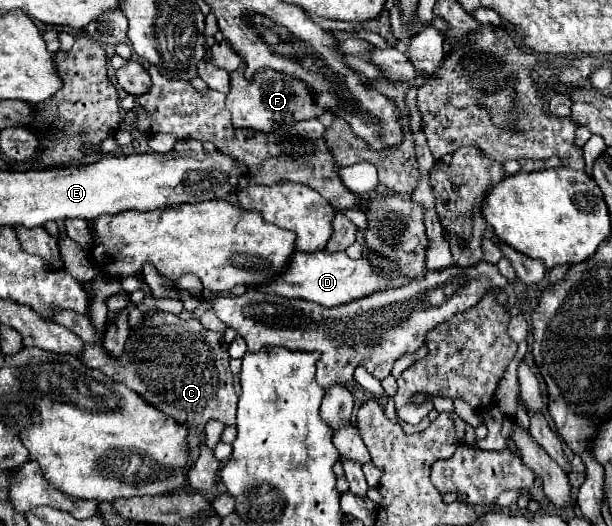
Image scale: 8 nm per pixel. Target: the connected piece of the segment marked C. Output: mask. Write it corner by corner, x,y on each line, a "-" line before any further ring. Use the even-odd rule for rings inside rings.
158,312
150,318
144,318
140,328
130,336
124,356
112,358
100,344
86,344
82,352
82,362
90,368
96,368
110,376
116,382
122,382
124,386
136,390
146,402
154,404
164,414
172,416
180,424
188,428
188,442
190,452
194,458
198,458
198,432
206,426
208,420
220,420
222,424
234,424
234,374
230,372
230,356
220,346
222,332
210,332
206,330
198,320
182,320
168,312

